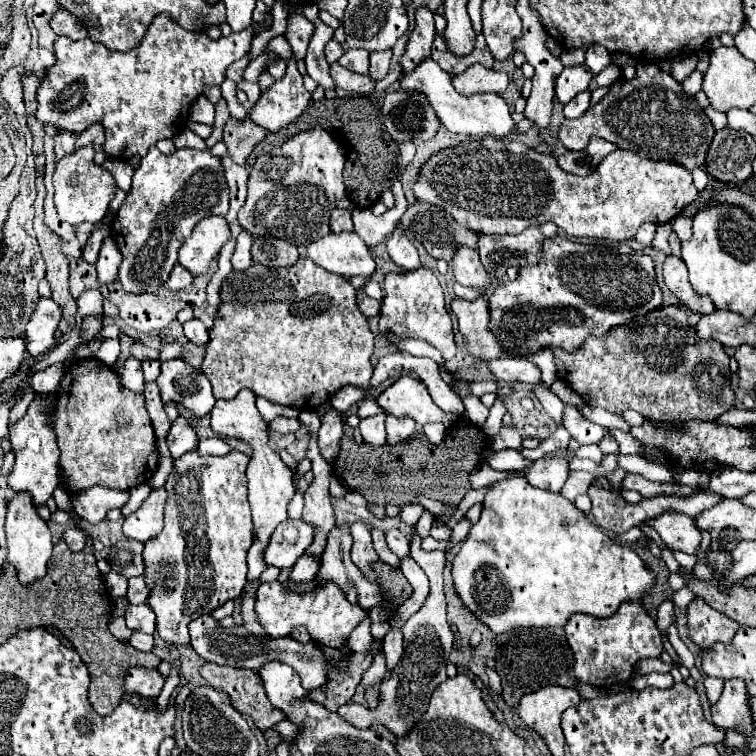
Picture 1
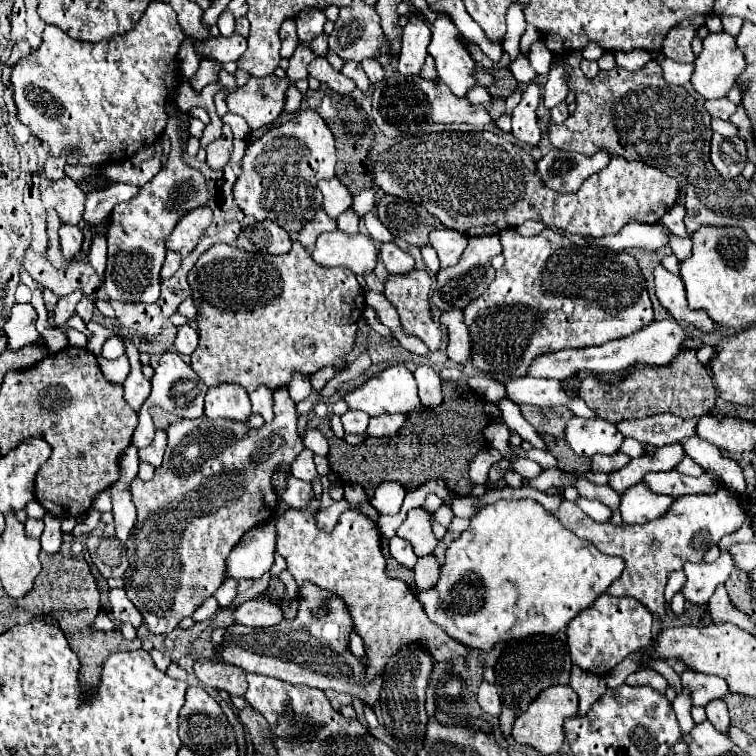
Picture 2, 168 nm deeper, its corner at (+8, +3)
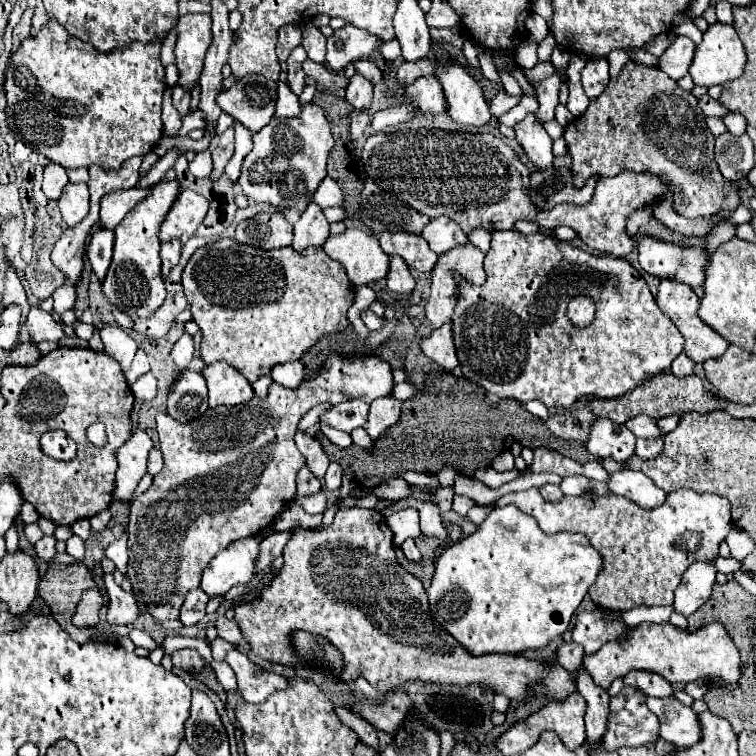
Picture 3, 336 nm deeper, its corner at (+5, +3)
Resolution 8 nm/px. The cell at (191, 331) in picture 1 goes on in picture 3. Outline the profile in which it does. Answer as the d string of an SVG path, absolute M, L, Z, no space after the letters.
M184 333L172 347L172 357L174 357L174 365L176 365L176 377L180 375L180 371L184 371L188 367L188 363L194 357L194 339Z

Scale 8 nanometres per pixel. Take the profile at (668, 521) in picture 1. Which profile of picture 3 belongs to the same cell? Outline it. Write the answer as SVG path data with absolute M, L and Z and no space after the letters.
M622 469L612 473L606 485L614 495L628 497L646 509L654 509L662 505L662 499L666 497L666 493L658 489L642 471L634 471L634 469Z

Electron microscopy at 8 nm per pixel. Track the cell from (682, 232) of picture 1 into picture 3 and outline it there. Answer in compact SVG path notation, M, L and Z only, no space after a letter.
M628 61L620 73L620 77L612 77L606 91L590 101L588 109L570 121L564 131L564 139L568 143L568 153L572 155L572 185L582 189L590 177L612 177L622 169L632 169L638 173L652 173L662 179L662 183L672 191L674 211L682 217L708 217L718 211L734 211L740 205L738 191L730 181L726 181L716 167L714 161L714 135L706 127L706 115L698 107L698 99L680 89L676 81L672 81L662 69L648 67L642 63Z

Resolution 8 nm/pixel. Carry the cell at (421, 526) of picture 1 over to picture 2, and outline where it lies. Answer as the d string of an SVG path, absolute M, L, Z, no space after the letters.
M441 505L441 507L431 515L431 523L435 521L435 523L441 523L443 527L447 527L447 525L451 523L451 519L453 519L453 511L451 511L449 507L445 507L445 505Z

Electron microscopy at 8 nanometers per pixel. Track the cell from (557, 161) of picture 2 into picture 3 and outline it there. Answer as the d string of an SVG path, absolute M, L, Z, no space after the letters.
M554 167L546 173L532 173L530 175L530 201L536 209L552 209L560 203L584 205L592 199L596 187L596 179L592 177L584 189L570 189L570 169L568 167Z

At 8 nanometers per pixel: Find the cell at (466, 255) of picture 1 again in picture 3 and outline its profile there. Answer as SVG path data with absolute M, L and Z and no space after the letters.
M446 215L430 219L430 223L422 231L422 237L428 241L430 249L438 255L444 255L452 247L468 241L466 233L462 233L462 229Z

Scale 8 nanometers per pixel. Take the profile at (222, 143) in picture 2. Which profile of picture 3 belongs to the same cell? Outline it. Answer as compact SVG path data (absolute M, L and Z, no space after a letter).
M228 127L222 135L216 135L212 141L210 141L210 153L212 153L212 161L214 161L214 169L212 169L212 175L210 179L212 181L218 181L224 173L224 167L226 163L232 159L234 155L234 127Z

